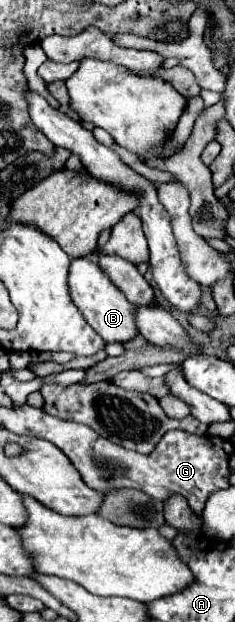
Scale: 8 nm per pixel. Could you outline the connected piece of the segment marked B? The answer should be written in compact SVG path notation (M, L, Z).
M78 257L70 261L68 271L68 289L70 299L78 307L78 311L84 315L86 323L104 339L104 341L118 341L124 343L138 335L138 329L134 325L134 305L124 297L120 289L116 289L106 273L90 259L90 257Z

